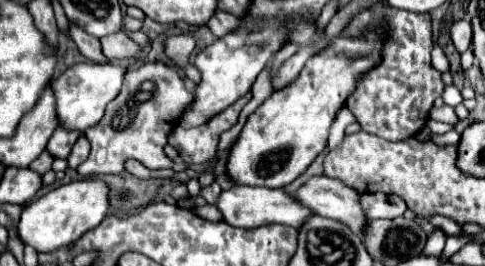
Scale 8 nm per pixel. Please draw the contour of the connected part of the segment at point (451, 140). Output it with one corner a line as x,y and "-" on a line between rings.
452,129
452,131
444,133
444,135
432,133
432,135
430,135
430,141
432,141
432,143
436,143
436,145
458,145
460,135
458,135
458,133

